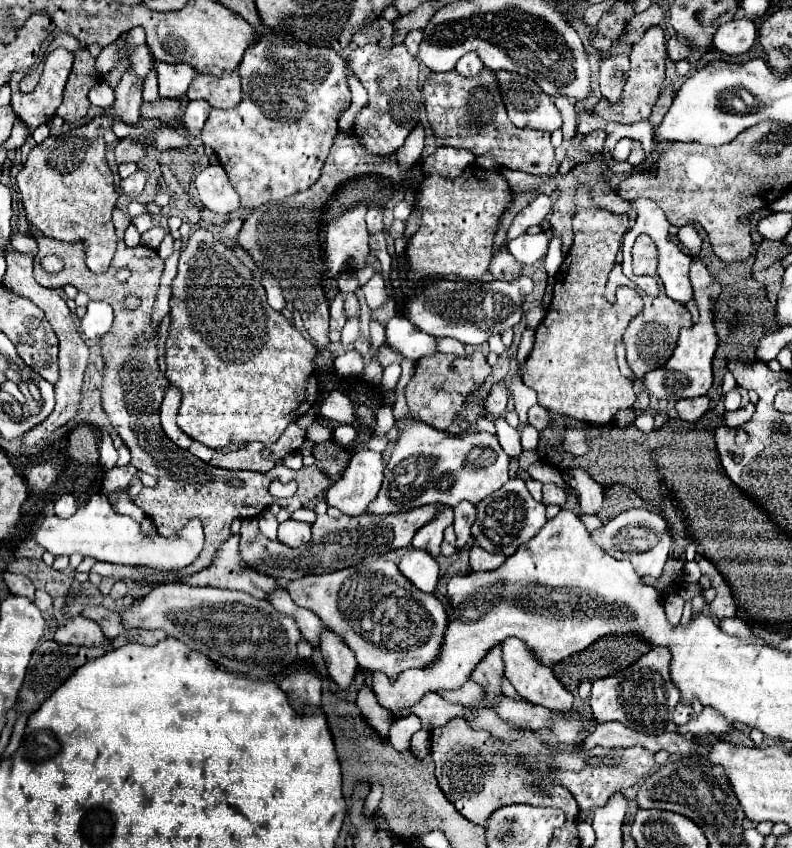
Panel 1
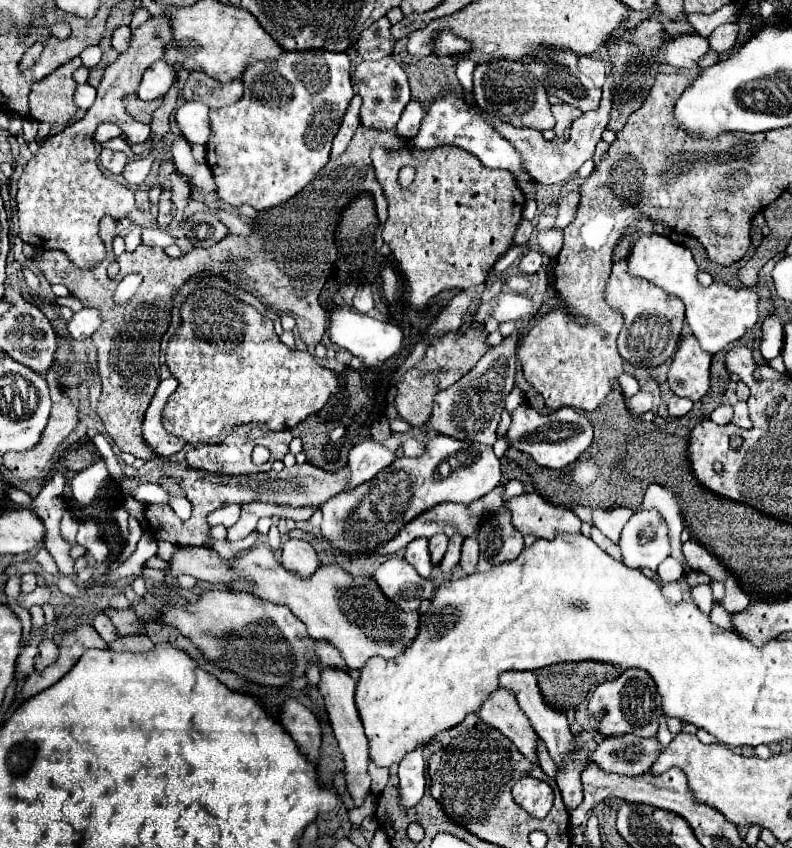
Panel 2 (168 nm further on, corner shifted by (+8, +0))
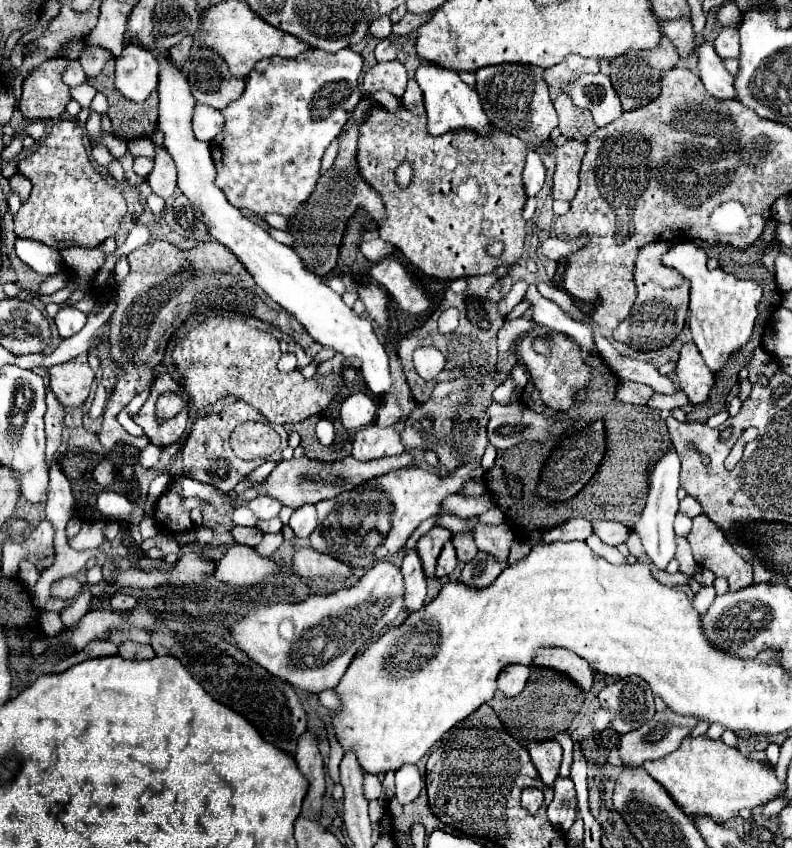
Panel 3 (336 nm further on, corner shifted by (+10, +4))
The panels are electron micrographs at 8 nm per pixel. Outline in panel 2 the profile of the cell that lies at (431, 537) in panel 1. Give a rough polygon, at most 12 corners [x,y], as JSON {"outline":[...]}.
{"outline":[[414,539],[406,545],[410,561],[422,577],[430,577],[432,561],[428,539]]}

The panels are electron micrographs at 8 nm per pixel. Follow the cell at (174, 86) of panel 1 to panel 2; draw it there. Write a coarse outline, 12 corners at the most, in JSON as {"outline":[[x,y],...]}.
{"outline":[[160,59],[144,71],[138,97],[164,97],[176,69]]}

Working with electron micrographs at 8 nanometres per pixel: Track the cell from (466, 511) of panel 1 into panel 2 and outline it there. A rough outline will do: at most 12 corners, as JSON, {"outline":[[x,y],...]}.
{"outline":[[452,535],[448,551],[440,563],[444,573],[450,573],[460,561],[464,535]]}

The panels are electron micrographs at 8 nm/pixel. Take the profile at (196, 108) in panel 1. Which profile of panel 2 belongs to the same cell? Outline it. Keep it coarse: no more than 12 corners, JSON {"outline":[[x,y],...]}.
{"outline":[[186,101],[176,111],[176,127],[190,143],[210,137],[208,107]]}

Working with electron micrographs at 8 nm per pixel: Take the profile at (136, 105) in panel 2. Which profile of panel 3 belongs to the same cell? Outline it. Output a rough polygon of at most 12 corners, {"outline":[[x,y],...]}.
{"outline":[[108,67],[88,81],[108,99],[112,135],[150,137],[158,95],[134,103],[120,95]]}

